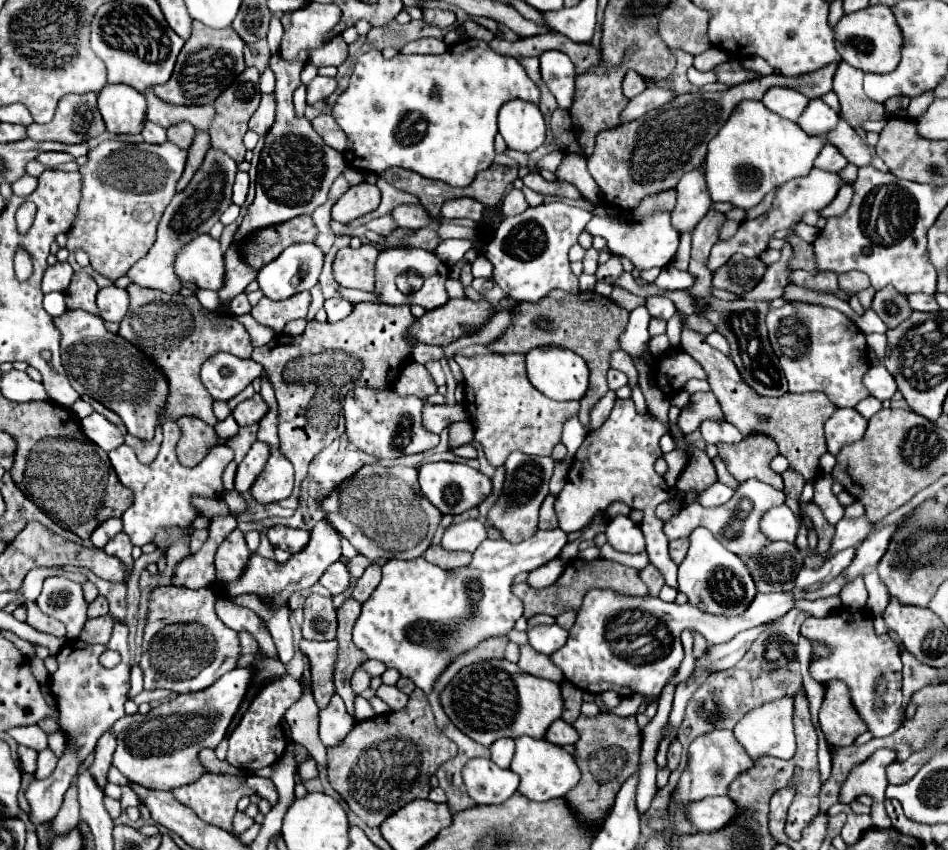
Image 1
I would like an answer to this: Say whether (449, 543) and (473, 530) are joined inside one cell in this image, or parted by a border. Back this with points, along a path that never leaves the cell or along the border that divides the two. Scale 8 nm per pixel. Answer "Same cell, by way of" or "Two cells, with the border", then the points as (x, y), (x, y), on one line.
Same cell, by way of (462, 540)

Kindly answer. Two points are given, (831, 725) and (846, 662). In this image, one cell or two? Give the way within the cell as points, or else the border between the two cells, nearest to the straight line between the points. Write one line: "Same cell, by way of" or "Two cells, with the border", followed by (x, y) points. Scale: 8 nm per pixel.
Two cells, with the border (825, 684), (832, 679), (839, 679), (847, 685), (851, 704), (853, 704), (855, 712), (858, 712), (863, 724), (866, 724), (867, 730)

